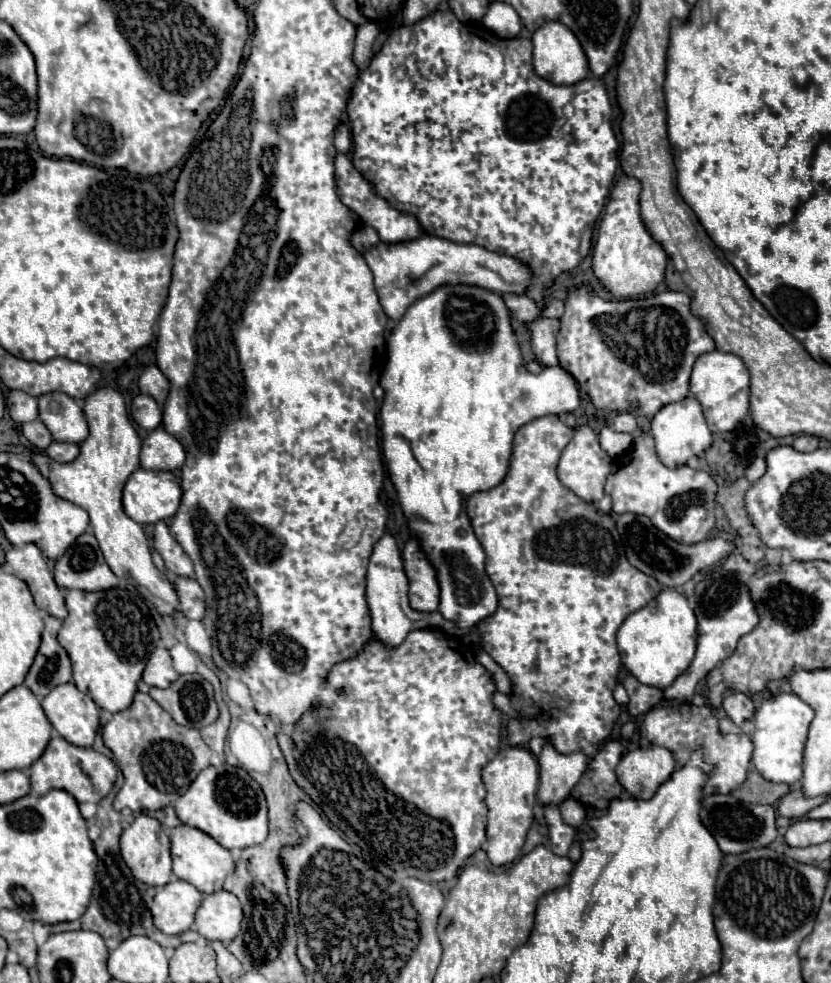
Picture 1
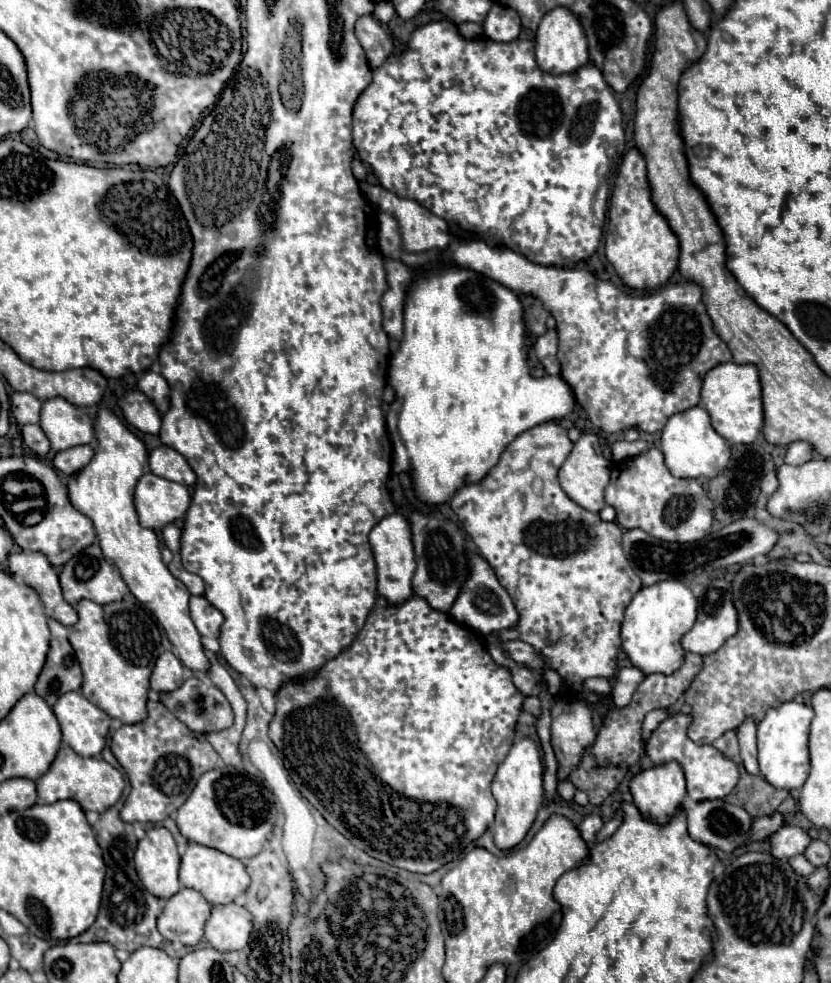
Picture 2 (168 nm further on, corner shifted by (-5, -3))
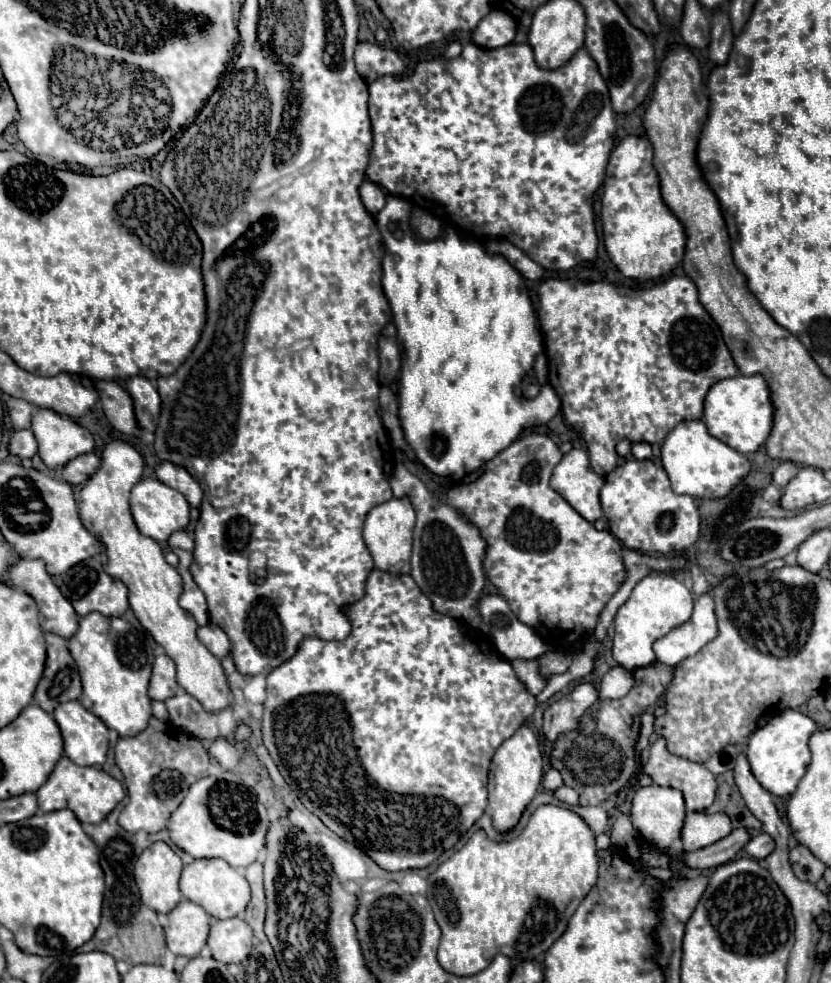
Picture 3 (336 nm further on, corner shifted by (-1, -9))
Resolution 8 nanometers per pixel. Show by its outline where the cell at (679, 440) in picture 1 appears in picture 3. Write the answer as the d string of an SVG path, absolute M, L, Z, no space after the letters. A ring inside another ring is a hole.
M701 419L681 421L667 435L661 445L661 461L671 479L673 491L691 495L693 499L721 499L723 495L729 495L751 471L751 461L743 453L709 435Z

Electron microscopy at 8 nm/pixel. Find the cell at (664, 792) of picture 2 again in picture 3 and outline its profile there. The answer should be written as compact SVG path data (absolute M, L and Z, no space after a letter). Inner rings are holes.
M649 785L649 787L639 787L635 791L631 807L631 823L641 833L641 837L647 843L655 845L657 849L669 849L671 843L681 837L683 819L685 819L685 801L677 789Z

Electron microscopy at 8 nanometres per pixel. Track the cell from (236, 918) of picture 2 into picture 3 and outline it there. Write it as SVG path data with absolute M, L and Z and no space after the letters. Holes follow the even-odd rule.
M239 917L225 921L211 921L207 945L213 957L219 959L221 963L241 963L251 953L253 931Z

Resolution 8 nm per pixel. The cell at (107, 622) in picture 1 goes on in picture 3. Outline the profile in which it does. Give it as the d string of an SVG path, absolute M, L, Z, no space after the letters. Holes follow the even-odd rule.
M89 613L79 619L79 631L69 639L69 651L79 667L79 675L83 681L83 695L79 703L89 711L95 711L109 729L115 729L121 737L135 737L143 731L151 719L151 699L147 695L147 685L151 677L153 665L153 647L149 635L145 631L133 629L123 617L103 617L99 613Z

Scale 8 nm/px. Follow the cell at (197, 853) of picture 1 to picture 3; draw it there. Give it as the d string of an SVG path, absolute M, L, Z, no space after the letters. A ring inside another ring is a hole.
M195 859L191 865L185 865L179 887L185 899L199 903L215 919L231 919L241 915L251 899L247 879L223 859Z

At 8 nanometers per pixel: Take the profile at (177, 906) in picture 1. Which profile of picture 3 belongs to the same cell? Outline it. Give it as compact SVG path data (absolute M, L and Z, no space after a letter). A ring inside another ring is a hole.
M183 899L169 915L169 929L165 929L165 939L169 951L175 955L197 957L209 935L209 915L197 903Z

